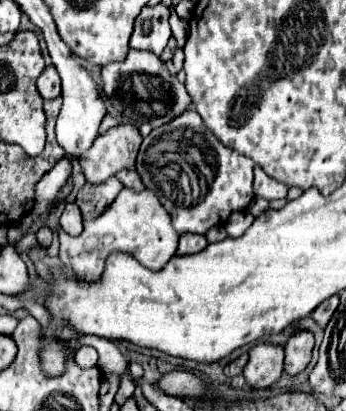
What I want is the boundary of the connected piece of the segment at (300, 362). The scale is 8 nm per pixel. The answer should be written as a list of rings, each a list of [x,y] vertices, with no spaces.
[[[296,331],[288,343],[284,345],[286,359],[284,359],[284,371],[288,375],[298,375],[306,369],[312,357],[314,349],[314,335],[310,331]]]

